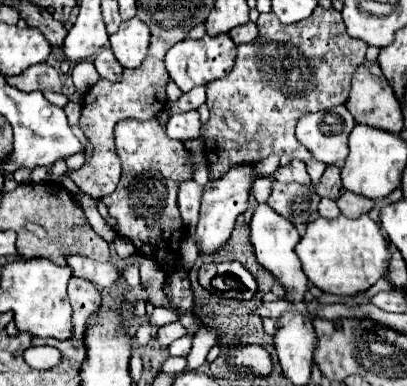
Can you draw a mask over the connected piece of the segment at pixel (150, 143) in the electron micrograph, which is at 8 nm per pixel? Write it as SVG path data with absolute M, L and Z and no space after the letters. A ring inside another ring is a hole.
M122 120L116 124L114 136L116 154L122 164L122 178L116 192L102 198L110 214L106 222L122 238L128 238L138 254L156 260L160 268L170 268L170 272L164 270L164 296L182 312L192 312L190 278L186 266L176 264L180 260L180 244L184 238L184 222L178 212L178 186L192 178L190 152L180 140L170 140L158 120ZM154 214L160 218L156 220Z

